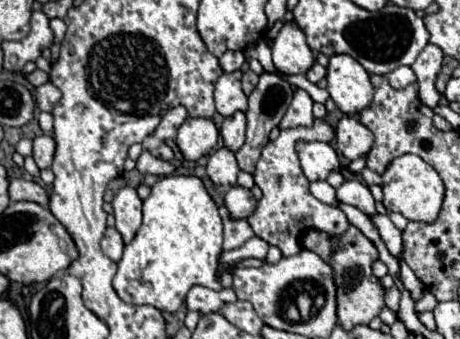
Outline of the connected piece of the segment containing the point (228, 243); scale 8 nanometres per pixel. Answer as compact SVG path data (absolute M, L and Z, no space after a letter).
M219 207L219 215L221 215L223 225L225 225L225 239L223 239L223 249L225 251L241 247L247 239L251 239L255 235L247 221L233 221L225 207Z

